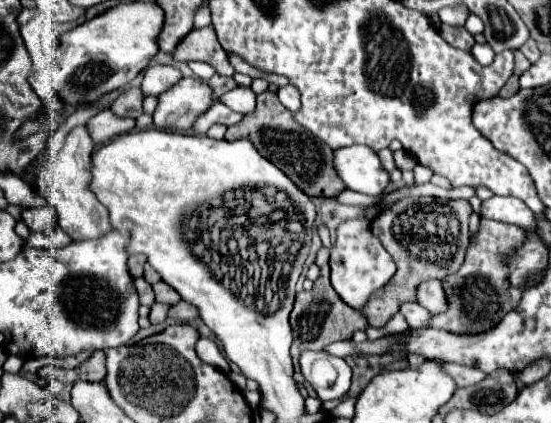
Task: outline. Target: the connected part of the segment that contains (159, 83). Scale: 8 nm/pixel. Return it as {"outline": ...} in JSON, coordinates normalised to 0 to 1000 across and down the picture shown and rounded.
{"outline":[[[272,156],[258,189],[258,222],[261,227],[287,227],[294,213],[305,213],[330,175],[312,156]]]}

